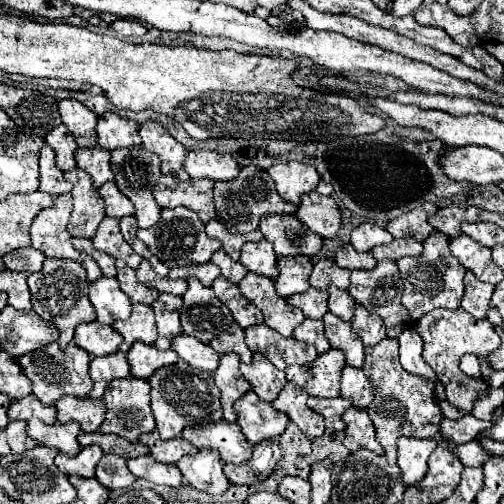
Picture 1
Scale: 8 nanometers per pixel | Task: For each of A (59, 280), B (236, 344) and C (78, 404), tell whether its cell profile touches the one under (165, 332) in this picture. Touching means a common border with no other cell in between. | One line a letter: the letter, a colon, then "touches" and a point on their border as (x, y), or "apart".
A: apart
B: apart
C: apart

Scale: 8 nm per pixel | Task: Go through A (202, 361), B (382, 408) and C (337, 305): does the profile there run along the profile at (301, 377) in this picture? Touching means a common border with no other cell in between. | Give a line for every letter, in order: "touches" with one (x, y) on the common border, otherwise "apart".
A: apart
B: apart
C: apart

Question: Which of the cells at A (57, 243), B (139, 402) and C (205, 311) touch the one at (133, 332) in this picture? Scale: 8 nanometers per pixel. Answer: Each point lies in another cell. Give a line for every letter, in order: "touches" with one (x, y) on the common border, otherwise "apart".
A: apart
B: apart
C: apart

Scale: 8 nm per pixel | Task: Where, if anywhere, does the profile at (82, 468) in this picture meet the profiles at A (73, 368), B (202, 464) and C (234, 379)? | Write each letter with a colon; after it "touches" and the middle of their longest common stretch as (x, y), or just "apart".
A: apart
B: apart
C: apart

